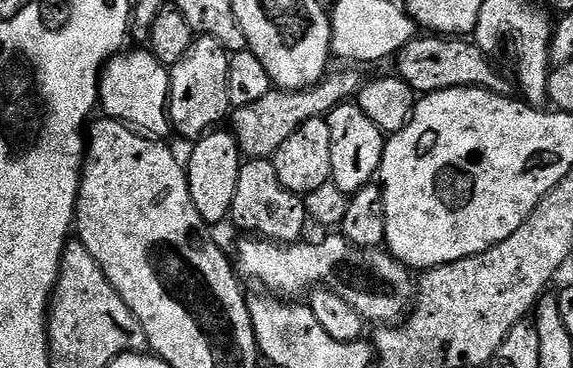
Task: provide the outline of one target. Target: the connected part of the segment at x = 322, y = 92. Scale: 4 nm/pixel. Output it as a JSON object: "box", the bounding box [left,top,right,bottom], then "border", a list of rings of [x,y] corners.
{"box":[233,72,365,158],"border":[[[335,72],[323,77],[313,88],[298,90],[272,90],[258,102],[249,102],[249,106],[235,108],[233,131],[239,137],[240,147],[251,158],[271,158],[279,147],[309,118],[326,117],[338,104],[348,103],[358,97],[365,83],[365,76],[359,72]]]}

